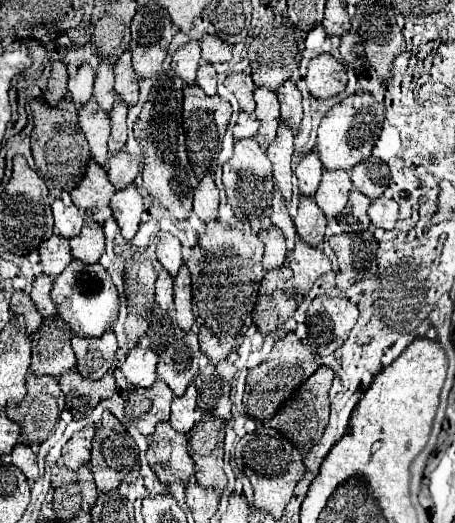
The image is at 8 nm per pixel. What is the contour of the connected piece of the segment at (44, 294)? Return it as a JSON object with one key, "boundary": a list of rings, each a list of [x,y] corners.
{"boundary":[[[44,273],[38,275],[32,283],[32,291],[30,291],[30,297],[34,299],[38,311],[42,313],[42,317],[48,317],[48,315],[54,315],[56,313],[56,307],[50,299],[50,287],[52,287],[52,279],[46,277]]]}

